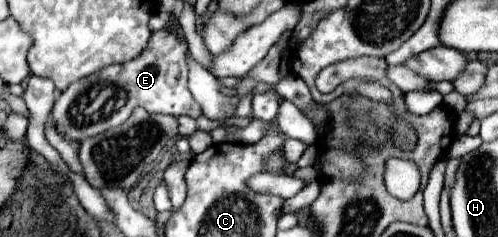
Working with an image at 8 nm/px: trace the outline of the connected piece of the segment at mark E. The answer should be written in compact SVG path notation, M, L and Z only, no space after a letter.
M152 32L148 46L134 60L104 66L102 70L72 82L66 90L62 90L50 114L52 124L70 142L80 142L86 136L102 134L126 122L138 106L152 114L186 114L198 118L202 110L194 104L190 90L186 88L186 52L188 44L176 32Z

